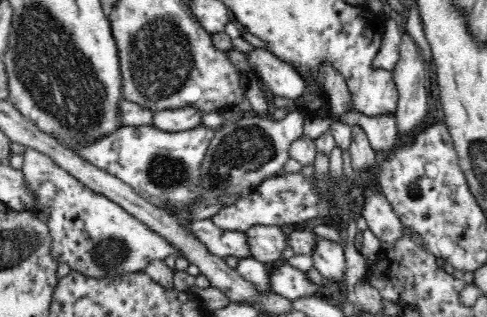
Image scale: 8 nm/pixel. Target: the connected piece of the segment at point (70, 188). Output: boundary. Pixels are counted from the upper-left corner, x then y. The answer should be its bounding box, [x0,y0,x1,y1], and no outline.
[21,148,186,280]

